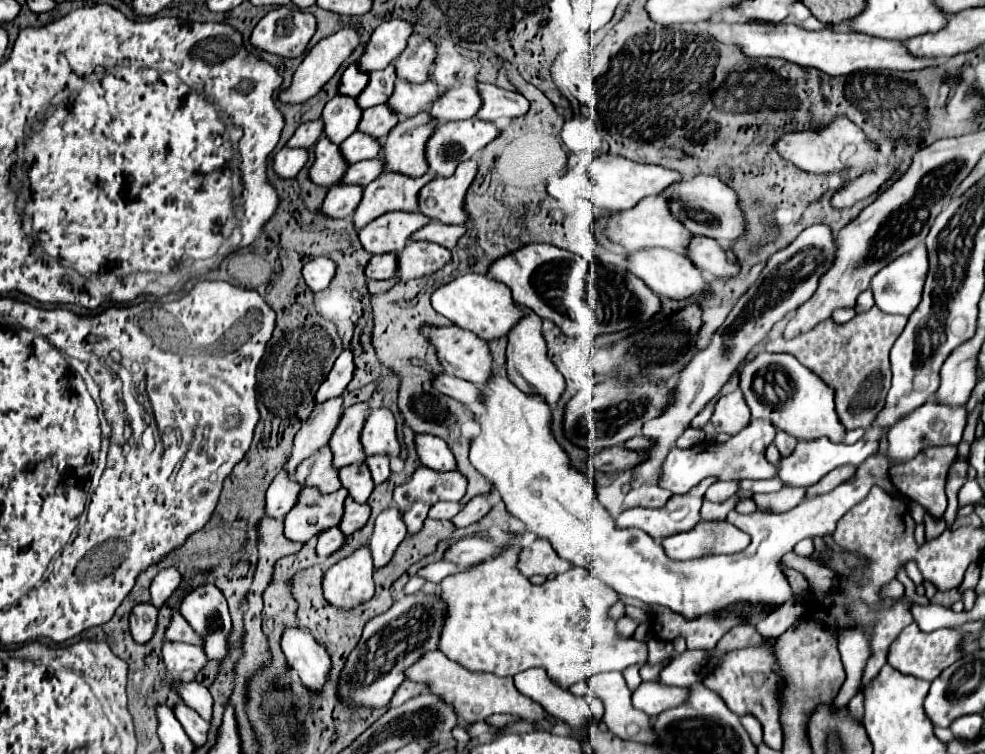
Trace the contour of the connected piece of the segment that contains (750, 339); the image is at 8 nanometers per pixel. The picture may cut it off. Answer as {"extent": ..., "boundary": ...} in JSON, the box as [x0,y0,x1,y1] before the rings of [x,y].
{"extent":[632,224,836,484],"boundary":[[[814,224],[804,232],[800,232],[800,236],[790,246],[778,250],[768,260],[756,284],[736,302],[726,322],[718,328],[718,332],[712,338],[712,344],[682,370],[682,378],[676,384],[672,404],[662,412],[662,416],[644,424],[642,434],[652,436],[658,444],[652,450],[648,450],[648,460],[636,466],[632,482],[640,484],[658,482],[664,458],[668,456],[678,436],[688,428],[690,420],[720,392],[720,388],[730,380],[738,364],[752,352],[752,348],[756,348],[766,338],[770,328],[776,322],[780,322],[788,312],[802,306],[802,302],[806,302],[806,298],[814,294],[814,290],[818,288],[818,278],[822,278],[822,274],[826,274],[826,270],[834,264],[834,254],[836,246],[830,226]]]}

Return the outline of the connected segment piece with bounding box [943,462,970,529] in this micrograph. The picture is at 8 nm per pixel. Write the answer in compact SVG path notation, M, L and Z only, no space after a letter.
M954 462L954 466L950 468L950 478L946 484L946 495L948 505L943 517L947 524L947 529L951 529L957 516L958 509L958 490L966 484L968 480L968 462Z

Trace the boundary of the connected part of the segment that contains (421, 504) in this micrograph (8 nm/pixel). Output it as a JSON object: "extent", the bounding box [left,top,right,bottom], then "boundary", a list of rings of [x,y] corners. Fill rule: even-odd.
{"extent":[394,466,466,534],"boundary":[[[420,466],[414,476],[404,482],[402,486],[398,486],[394,490],[394,504],[396,508],[400,510],[400,516],[408,528],[408,534],[418,534],[424,526],[424,520],[428,516],[428,510],[440,502],[440,500],[446,500],[446,502],[460,502],[460,498],[466,494],[466,478],[454,470],[454,472],[436,472],[436,470],[430,470],[426,466]]]}

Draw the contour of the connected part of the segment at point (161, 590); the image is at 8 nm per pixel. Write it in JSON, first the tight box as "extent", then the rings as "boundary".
{"extent":[150,568,182,608],"boundary":[[[166,568],[162,570],[154,580],[152,580],[152,586],[150,586],[150,594],[152,594],[152,604],[156,608],[162,608],[166,604],[166,600],[176,592],[176,588],[180,586],[182,582],[182,576],[176,568]]]}

